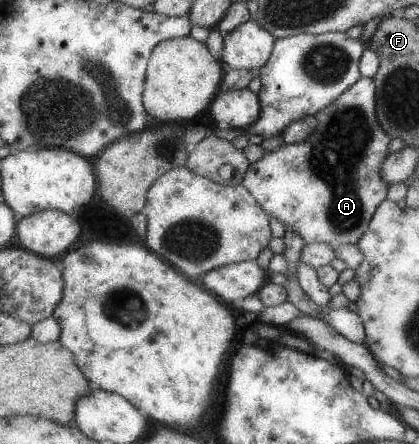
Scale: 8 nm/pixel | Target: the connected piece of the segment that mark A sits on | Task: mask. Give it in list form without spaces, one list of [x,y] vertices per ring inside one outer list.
[[[373,77],[361,78],[315,116],[318,119],[317,129],[308,139],[301,143],[285,143],[273,152],[266,150],[258,162],[250,164],[242,186],[253,194],[269,217],[298,233],[306,245],[355,245],[366,234],[377,208],[388,200],[390,190],[382,169],[388,160],[389,144],[393,138],[386,132],[378,117],[376,81]]]

